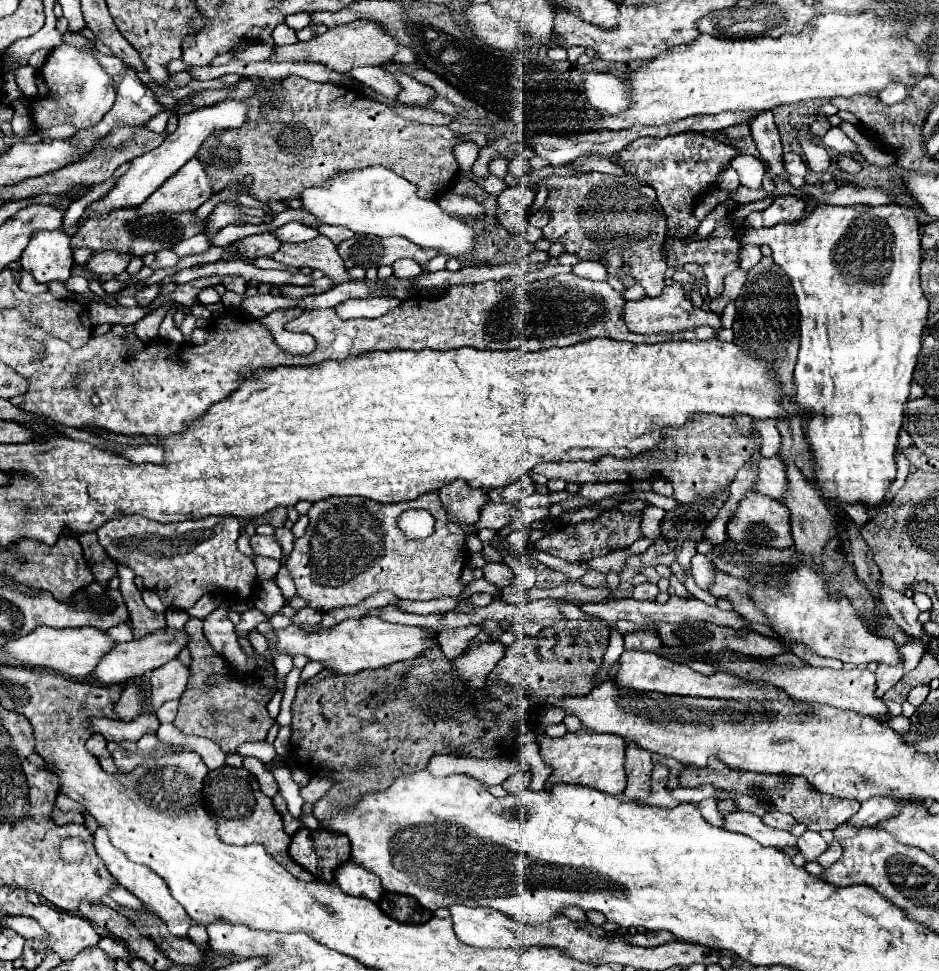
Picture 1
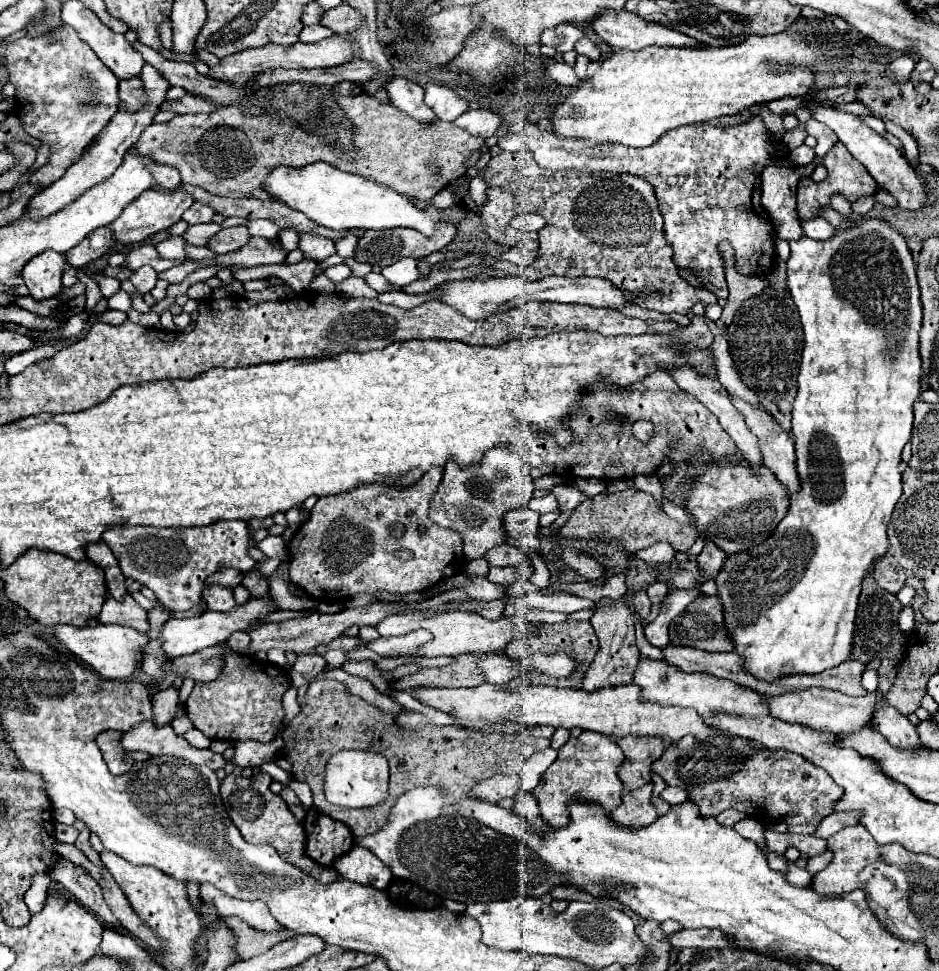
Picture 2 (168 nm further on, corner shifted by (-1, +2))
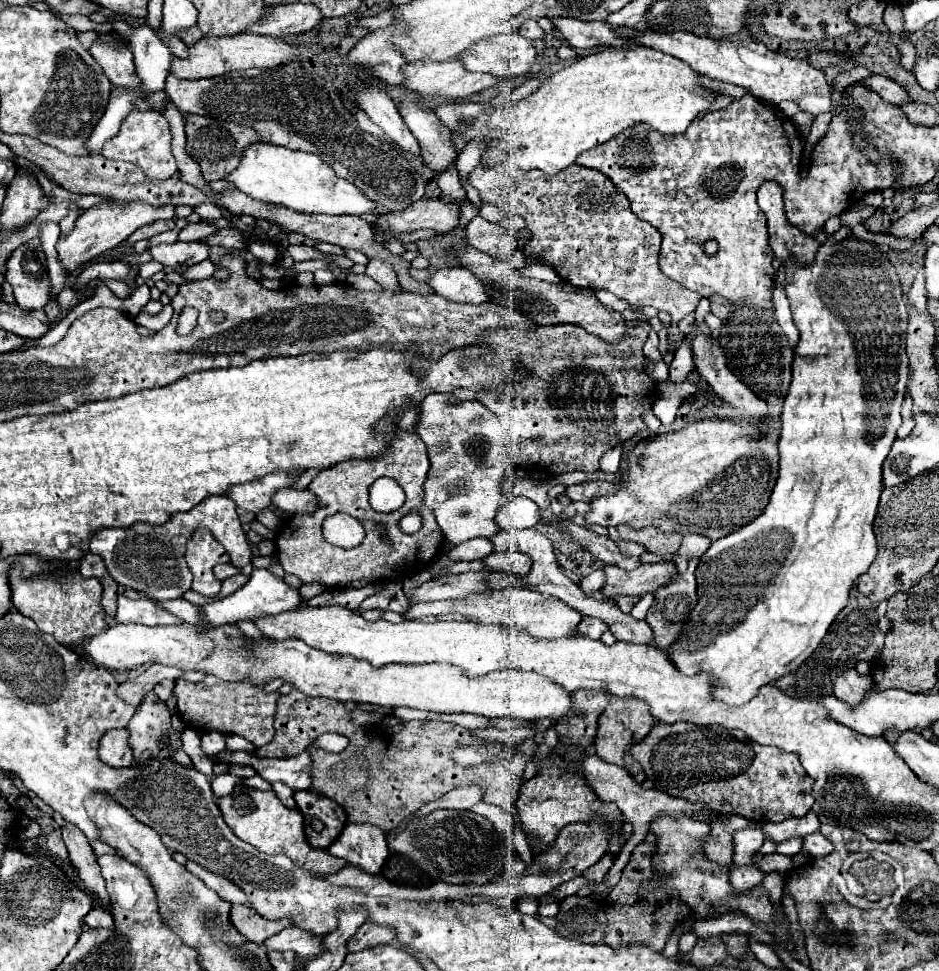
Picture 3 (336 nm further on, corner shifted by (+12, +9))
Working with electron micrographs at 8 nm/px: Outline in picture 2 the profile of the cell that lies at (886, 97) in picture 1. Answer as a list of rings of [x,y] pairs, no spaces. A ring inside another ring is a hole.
[[[902,54],[902,56],[894,58],[894,60],[888,64],[888,68],[890,68],[890,72],[892,72],[898,80],[906,80],[906,78],[910,76],[914,64],[916,64],[916,62],[912,60],[910,54]]]

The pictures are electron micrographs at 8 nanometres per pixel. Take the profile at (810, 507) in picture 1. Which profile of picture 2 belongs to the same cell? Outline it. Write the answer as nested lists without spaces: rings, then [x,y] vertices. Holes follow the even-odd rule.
[[[732,398],[738,412],[744,414],[748,428],[758,436],[758,446],[762,450],[764,466],[772,470],[778,482],[788,490],[788,496],[800,490],[800,478],[796,472],[796,458],[794,458],[794,442],[788,432],[784,432],[778,422],[750,404]]]

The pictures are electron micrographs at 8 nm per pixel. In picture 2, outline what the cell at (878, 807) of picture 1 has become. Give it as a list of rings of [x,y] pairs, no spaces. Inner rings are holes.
[[[832,812],[830,816],[826,816],[820,822],[820,826],[816,830],[816,836],[828,838],[828,836],[840,832],[846,826],[856,826],[860,822],[860,818],[862,818],[860,812]]]

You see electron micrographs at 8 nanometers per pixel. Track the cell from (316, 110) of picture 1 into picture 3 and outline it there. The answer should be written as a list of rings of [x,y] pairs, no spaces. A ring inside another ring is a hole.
[[[187,115],[185,117],[185,133],[187,133],[187,151],[201,165],[203,177],[207,181],[225,179],[239,165],[243,149],[249,147],[251,143],[261,141],[251,127],[241,127],[235,123],[217,121],[217,119],[201,117],[201,115]]]

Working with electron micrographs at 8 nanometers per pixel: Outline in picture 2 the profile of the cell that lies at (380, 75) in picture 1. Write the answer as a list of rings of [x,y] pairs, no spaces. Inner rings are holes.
[[[392,78],[384,84],[392,104],[418,122],[434,122],[436,114],[424,104],[424,90],[420,84],[408,78]]]

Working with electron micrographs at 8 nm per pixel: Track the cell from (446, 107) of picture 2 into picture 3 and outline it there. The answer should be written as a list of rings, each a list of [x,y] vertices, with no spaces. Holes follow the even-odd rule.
[[[605,47],[603,51],[583,57],[571,63],[565,69],[553,73],[535,93],[527,95],[517,103],[507,103],[499,109],[493,109],[491,103],[441,103],[435,113],[443,125],[447,125],[453,133],[461,135],[469,141],[483,141],[487,147],[481,155],[481,161],[487,167],[495,167],[497,163],[511,161],[521,171],[541,169],[547,175],[555,175],[569,165],[575,163],[577,155],[587,149],[593,149],[611,137],[619,135],[623,129],[633,127],[635,123],[649,123],[657,131],[671,135],[683,133],[689,123],[701,115],[715,99],[713,91],[707,91],[699,85],[699,73],[693,73],[683,61],[649,49],[649,47],[633,47],[627,51],[619,51],[613,47]]]

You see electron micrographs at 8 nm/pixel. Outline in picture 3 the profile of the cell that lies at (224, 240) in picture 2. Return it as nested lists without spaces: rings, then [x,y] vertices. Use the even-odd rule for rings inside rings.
[[[189,223],[181,229],[179,233],[179,241],[199,241],[207,235],[213,235],[217,229],[213,225],[205,225],[205,223]]]

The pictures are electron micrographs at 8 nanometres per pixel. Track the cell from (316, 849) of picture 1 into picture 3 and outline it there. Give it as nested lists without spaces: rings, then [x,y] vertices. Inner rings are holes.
[[[295,791],[297,809],[305,815],[307,841],[317,849],[327,849],[343,831],[347,813],[333,799],[317,791]]]

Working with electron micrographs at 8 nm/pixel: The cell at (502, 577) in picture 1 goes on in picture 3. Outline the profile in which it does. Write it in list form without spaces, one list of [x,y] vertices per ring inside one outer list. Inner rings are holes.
[[[491,553],[485,559],[485,567],[489,571],[513,571],[527,575],[531,569],[531,559],[525,553]]]

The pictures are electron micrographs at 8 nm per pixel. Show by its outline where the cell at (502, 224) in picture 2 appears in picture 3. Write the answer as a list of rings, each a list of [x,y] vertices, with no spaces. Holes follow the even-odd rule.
[[[473,217],[465,229],[465,239],[471,247],[497,257],[505,259],[517,249],[517,239],[509,235],[503,227],[485,221],[483,217]]]

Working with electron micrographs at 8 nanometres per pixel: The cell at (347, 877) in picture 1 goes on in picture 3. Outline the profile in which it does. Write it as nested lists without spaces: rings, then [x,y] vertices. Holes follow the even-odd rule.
[[[347,823],[339,839],[329,847],[329,853],[367,873],[379,873],[389,855],[389,847],[379,827],[371,823]]]

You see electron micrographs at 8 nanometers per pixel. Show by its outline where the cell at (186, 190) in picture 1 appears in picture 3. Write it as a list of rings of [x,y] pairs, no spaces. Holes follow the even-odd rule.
[[[133,201],[127,203],[127,207],[119,207],[115,203],[101,203],[97,207],[91,207],[87,211],[83,211],[83,215],[77,219],[73,231],[67,237],[59,237],[57,241],[57,259],[63,265],[63,269],[67,273],[73,273],[75,269],[79,269],[81,265],[97,259],[99,255],[107,253],[109,249],[117,247],[119,243],[123,243],[135,229],[149,225],[157,219],[173,219],[173,207],[151,207],[147,203],[141,201]]]

